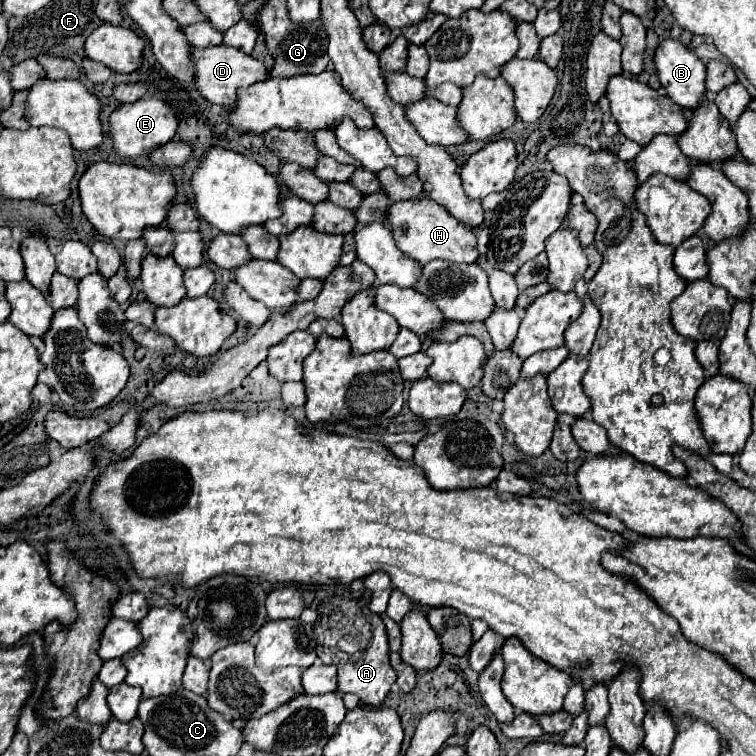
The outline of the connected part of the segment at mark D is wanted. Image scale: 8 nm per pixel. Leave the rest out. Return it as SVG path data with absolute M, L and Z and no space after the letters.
M217 45L217 47L205 47L205 49L193 49L193 61L197 67L197 91L211 103L225 105L229 109L235 109L237 101L237 89L249 87L257 81L265 81L269 77L269 71L263 61L253 59L251 55L241 53L239 49Z

